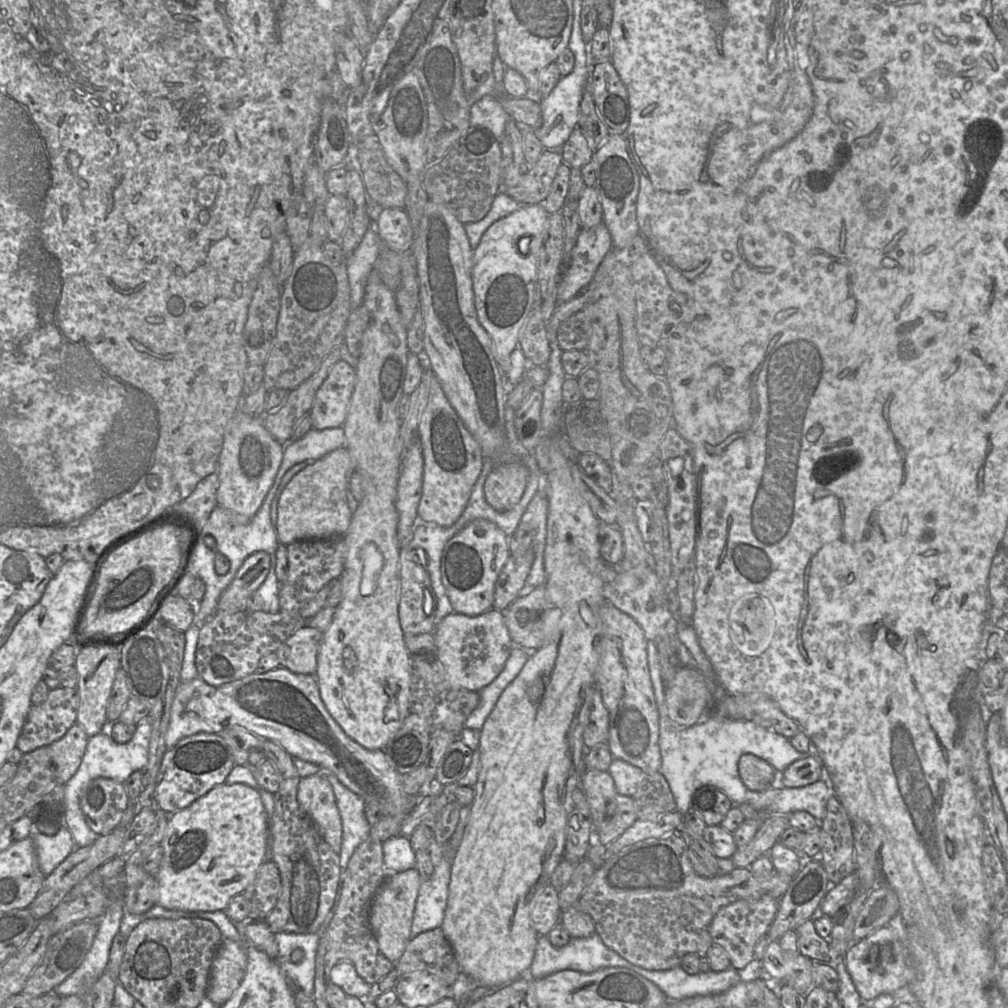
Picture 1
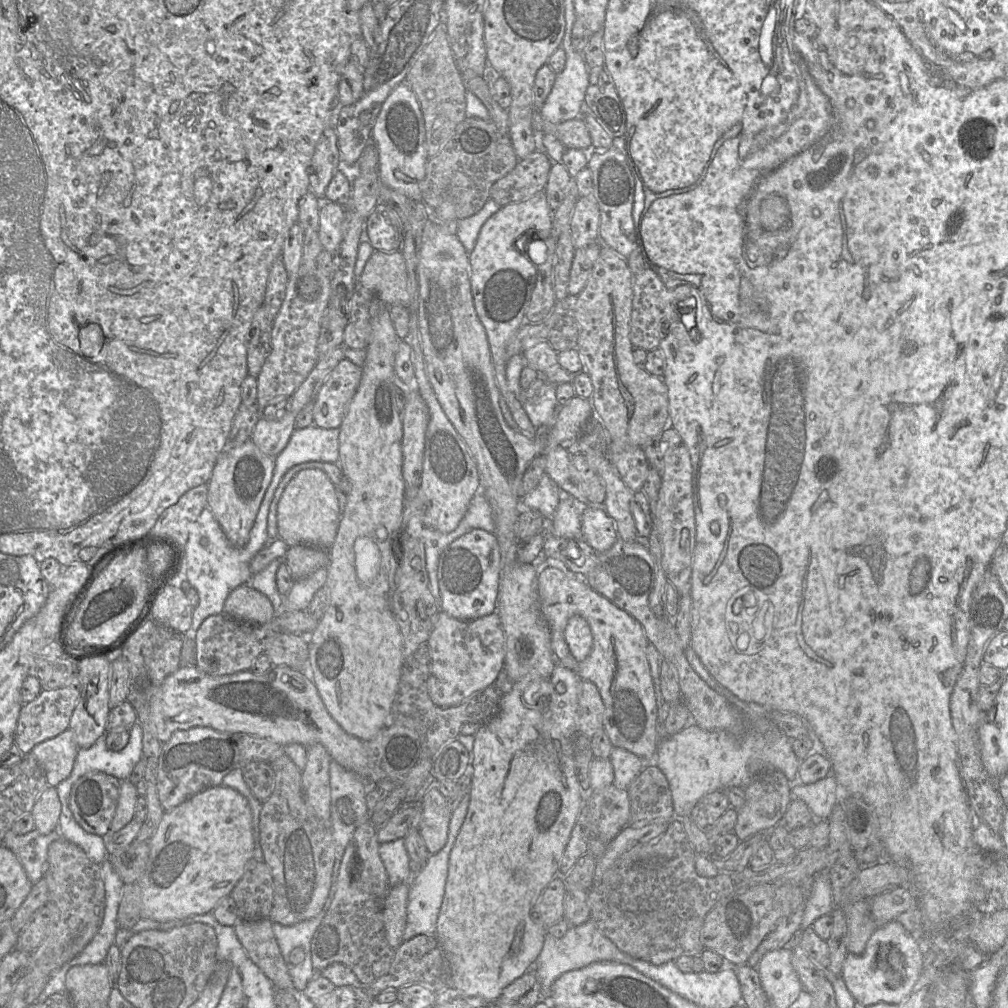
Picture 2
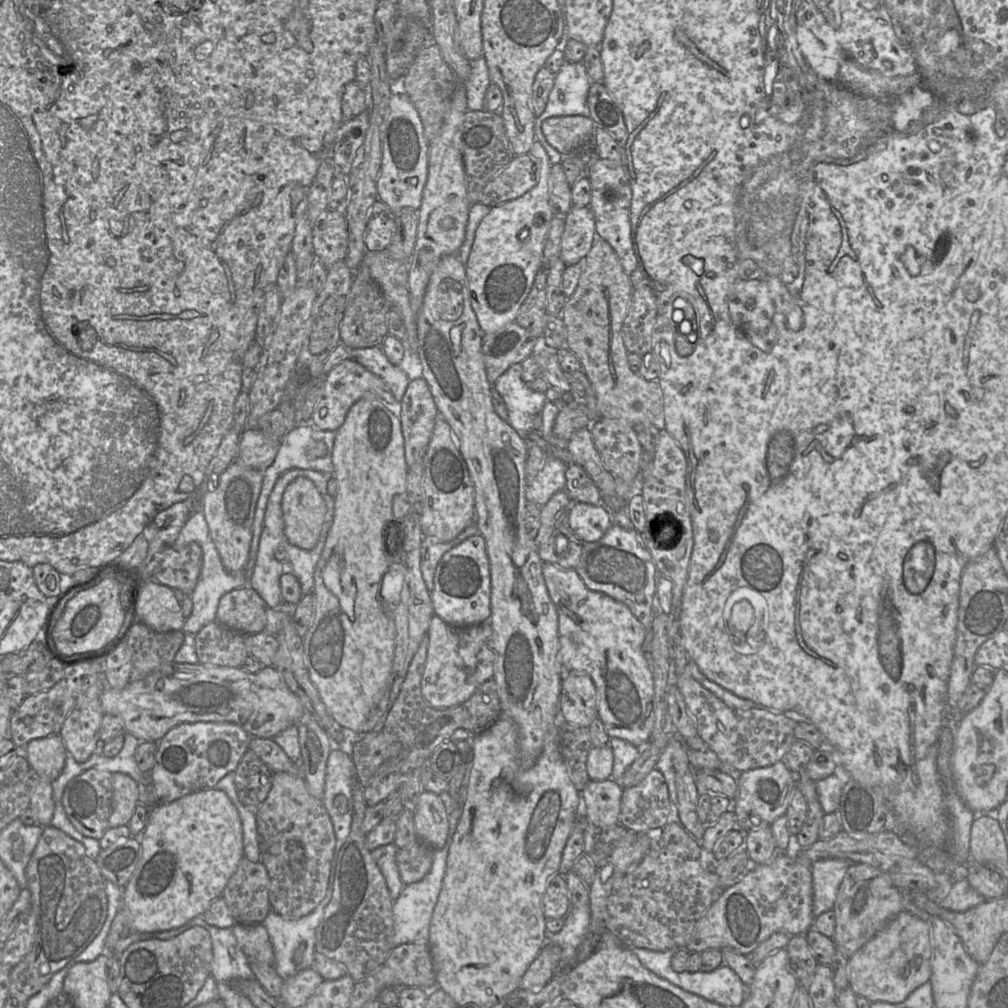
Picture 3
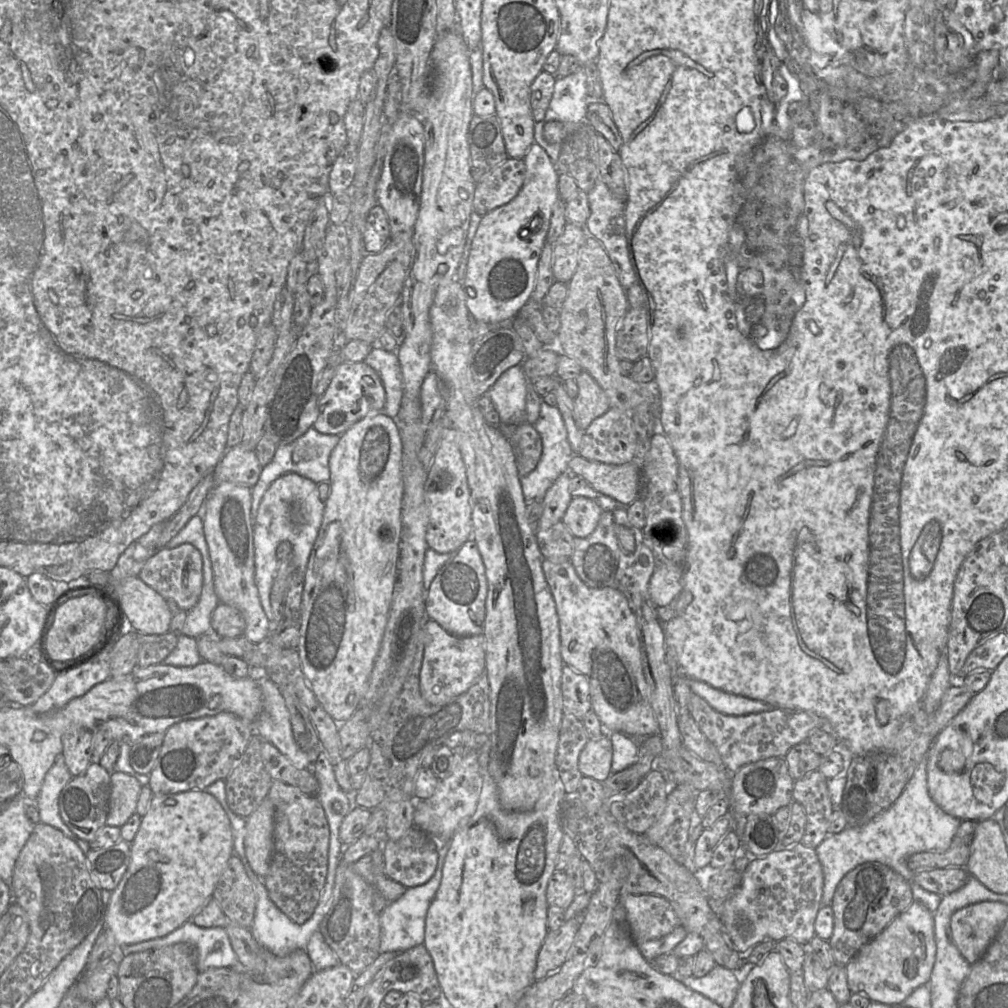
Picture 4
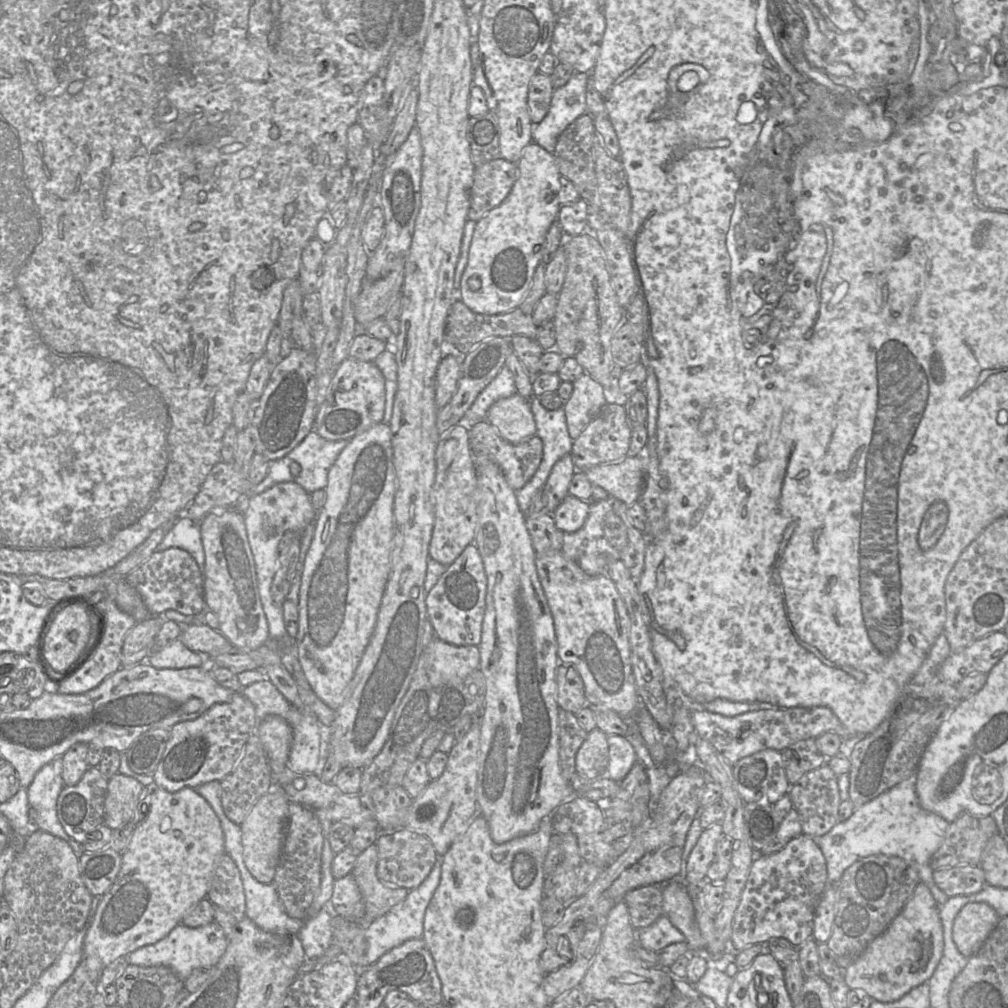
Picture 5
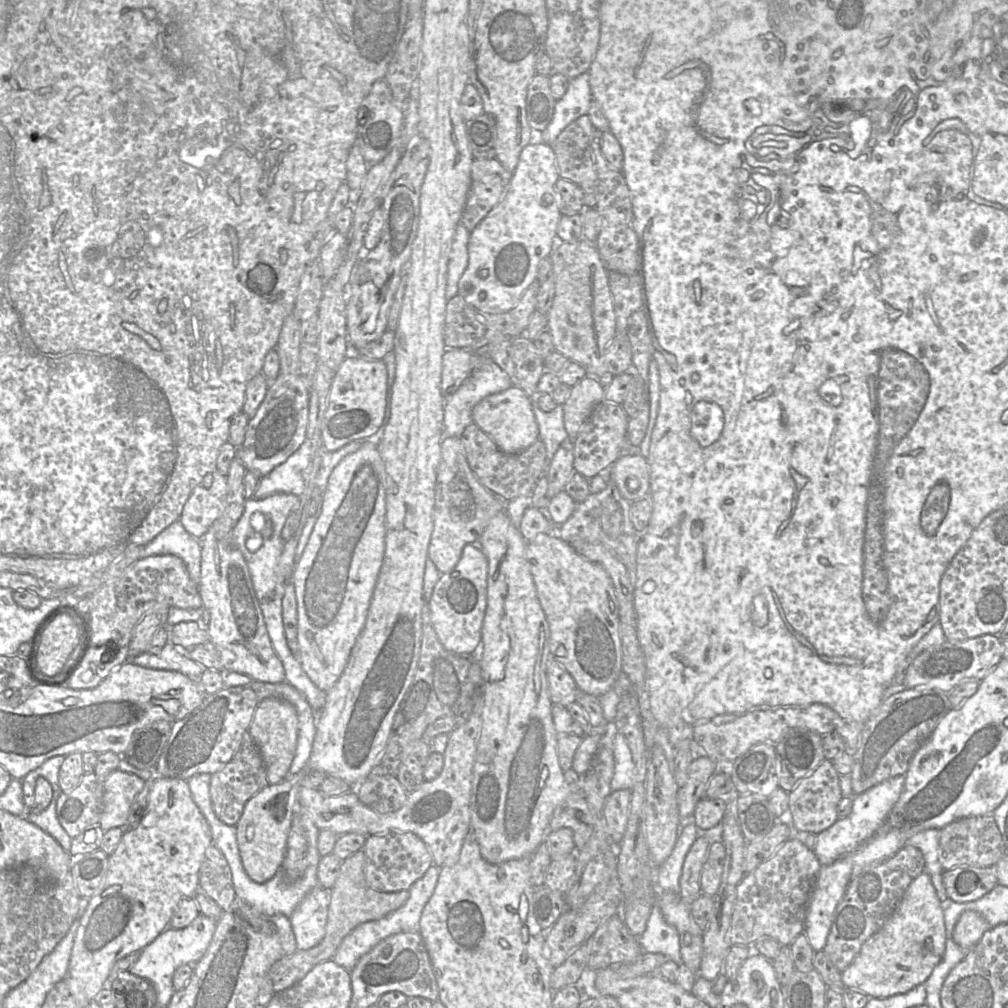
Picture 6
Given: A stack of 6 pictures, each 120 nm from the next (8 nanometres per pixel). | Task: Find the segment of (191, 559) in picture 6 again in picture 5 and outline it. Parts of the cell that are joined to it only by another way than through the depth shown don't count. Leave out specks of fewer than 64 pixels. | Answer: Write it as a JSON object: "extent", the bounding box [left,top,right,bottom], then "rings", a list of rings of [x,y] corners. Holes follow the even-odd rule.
{"extent":[157,515,205,577],"rings":[[[186,515],[179,516],[158,545],[157,550],[164,551],[171,547],[181,548],[189,552],[204,577],[205,553],[199,523]]]}

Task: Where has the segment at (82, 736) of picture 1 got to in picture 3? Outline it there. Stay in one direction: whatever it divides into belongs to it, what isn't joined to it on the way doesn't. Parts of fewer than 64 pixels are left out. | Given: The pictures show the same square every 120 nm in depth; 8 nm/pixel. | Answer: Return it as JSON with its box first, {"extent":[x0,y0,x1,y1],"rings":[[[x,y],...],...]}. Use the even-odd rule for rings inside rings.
{"extent":[20,734,67,781],"rings":[[[59,734],[34,739],[20,750],[41,779],[53,781],[64,768],[67,750]]]}

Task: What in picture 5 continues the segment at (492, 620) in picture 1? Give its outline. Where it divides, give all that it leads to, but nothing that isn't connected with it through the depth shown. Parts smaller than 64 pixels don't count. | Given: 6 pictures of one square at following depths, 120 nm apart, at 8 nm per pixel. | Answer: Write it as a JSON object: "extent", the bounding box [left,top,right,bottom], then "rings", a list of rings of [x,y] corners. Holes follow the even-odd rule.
{"extent":[426,638,480,686],"rings":[[[435,638],[428,646],[426,671],[430,683],[441,686],[448,682],[460,682],[480,667],[480,651],[478,646],[455,646]]]}

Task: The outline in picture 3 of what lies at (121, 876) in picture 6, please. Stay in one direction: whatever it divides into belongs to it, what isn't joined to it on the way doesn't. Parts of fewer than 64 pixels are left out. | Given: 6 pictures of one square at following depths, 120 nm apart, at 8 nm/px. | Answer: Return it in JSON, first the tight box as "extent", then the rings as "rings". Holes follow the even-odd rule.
{"extent":[122,788,244,932],"rings":[[[216,788],[197,790],[168,804],[155,804],[149,809],[145,829],[138,838],[141,844],[141,857],[129,882],[123,888],[122,898],[122,907],[127,912],[127,918],[132,932],[158,932],[171,930],[184,925],[195,917],[202,916],[215,899],[222,897],[223,890],[230,877],[237,870],[240,860],[244,857],[243,829],[238,810],[227,794]]]}

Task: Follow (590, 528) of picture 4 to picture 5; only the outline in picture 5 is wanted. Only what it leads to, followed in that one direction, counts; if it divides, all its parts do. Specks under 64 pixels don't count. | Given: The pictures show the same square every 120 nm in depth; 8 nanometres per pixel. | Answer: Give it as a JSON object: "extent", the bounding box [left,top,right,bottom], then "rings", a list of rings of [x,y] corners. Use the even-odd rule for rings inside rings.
{"extent":[552,494,592,533],"rings":[[[568,494],[552,513],[556,526],[564,533],[578,531],[584,525],[592,500],[581,500]]]}

